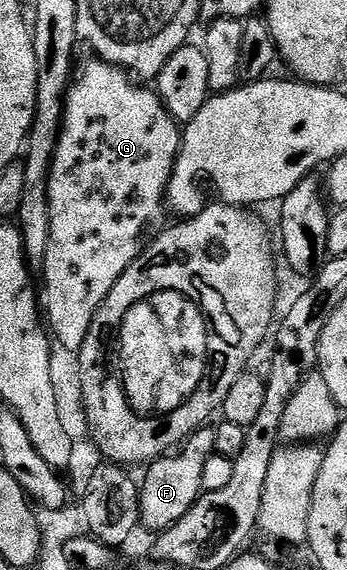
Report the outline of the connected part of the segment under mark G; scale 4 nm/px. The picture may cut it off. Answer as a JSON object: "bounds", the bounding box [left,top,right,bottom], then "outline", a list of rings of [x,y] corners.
{"bounds":[40,57,182,353],"outline":[[[90,57],[90,60],[81,67],[82,64],[77,68],[71,85],[66,90],[66,98],[62,108],[62,132],[58,135],[58,144],[50,162],[50,176],[46,182],[48,209],[50,210],[50,240],[48,241],[46,260],[42,262],[40,268],[42,279],[46,282],[46,288],[41,288],[40,291],[40,303],[44,308],[44,319],[48,324],[49,334],[57,346],[59,343],[64,350],[70,351],[70,353],[77,353],[84,345],[84,337],[88,333],[104,297],[108,297],[108,293],[112,293],[112,285],[116,285],[116,281],[120,281],[124,269],[128,269],[128,265],[132,265],[132,261],[136,261],[138,256],[142,254],[144,250],[142,238],[145,237],[146,230],[153,223],[161,221],[162,207],[164,211],[167,206],[166,190],[170,184],[170,178],[174,172],[174,162],[182,144],[182,131],[179,123],[166,111],[166,107],[157,94],[151,88],[150,91],[146,88],[149,86],[139,85],[121,67],[113,67],[112,64],[105,63],[97,57]]]}

